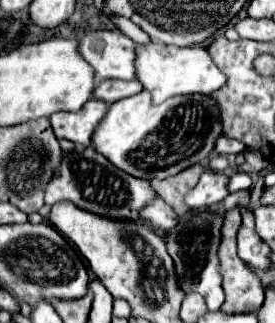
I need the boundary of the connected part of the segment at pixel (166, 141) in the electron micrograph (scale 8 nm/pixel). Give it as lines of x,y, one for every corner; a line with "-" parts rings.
148,93
120,99
96,125
92,147
118,169
140,179
166,179
196,163
206,163
220,137
220,115
208,95
172,97
162,105
152,105

